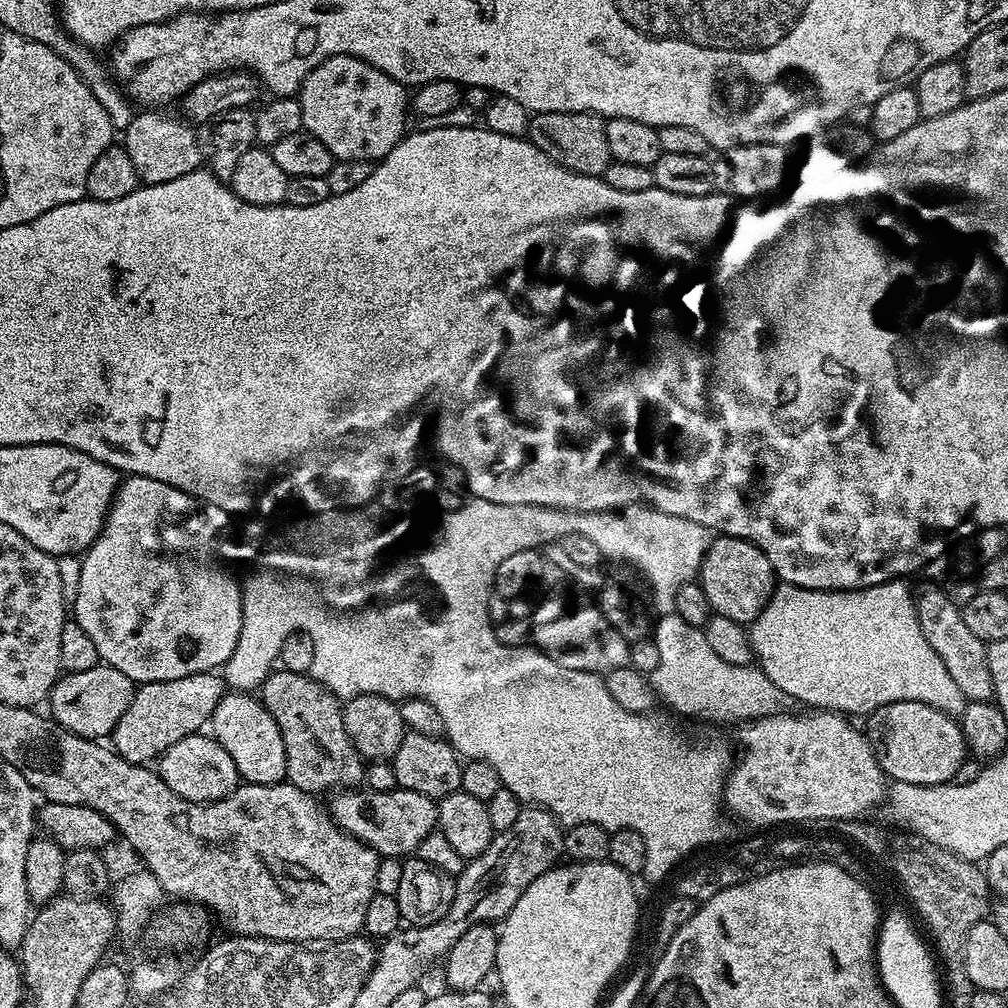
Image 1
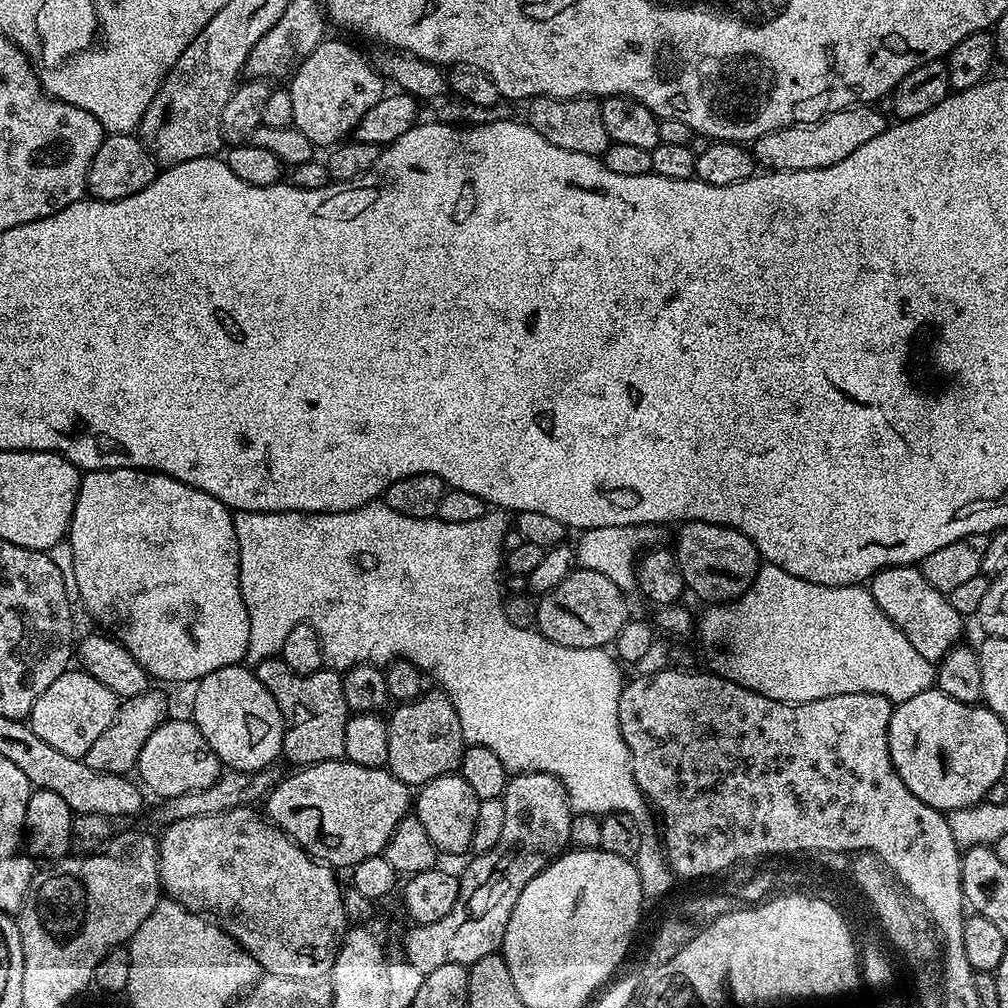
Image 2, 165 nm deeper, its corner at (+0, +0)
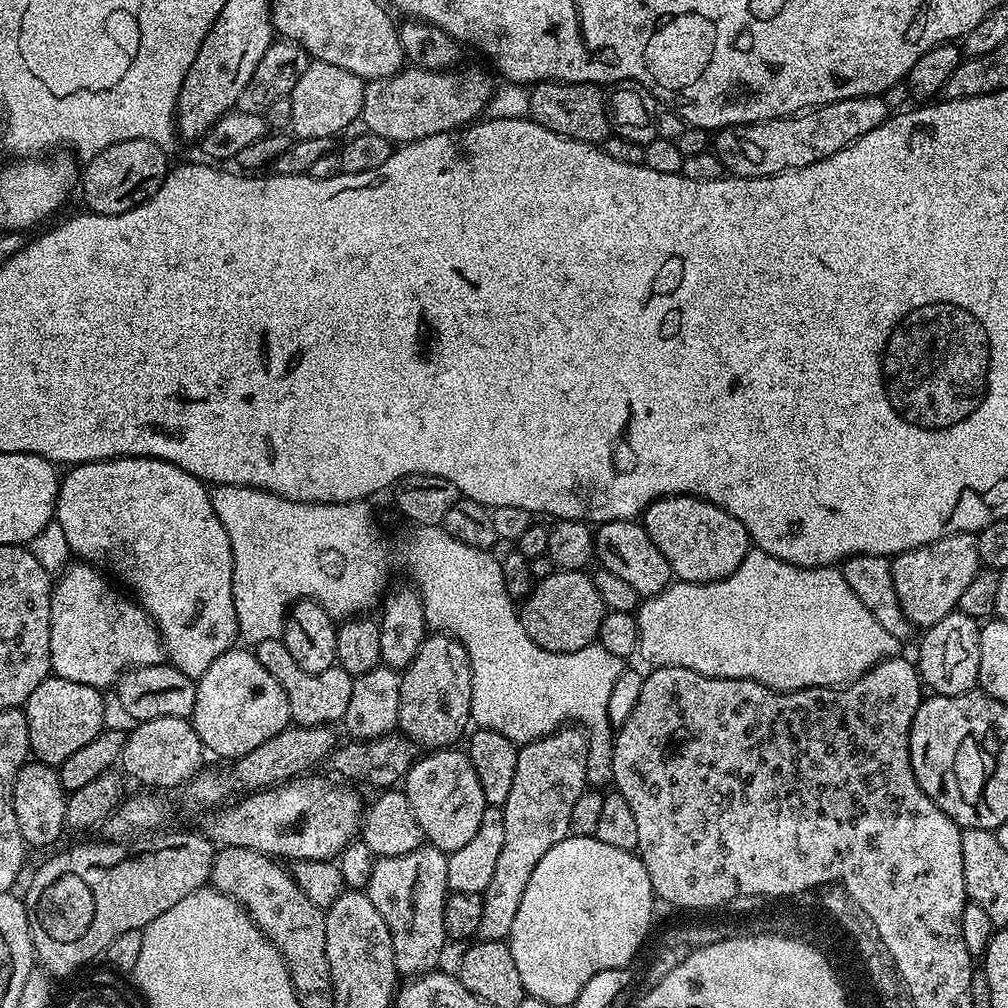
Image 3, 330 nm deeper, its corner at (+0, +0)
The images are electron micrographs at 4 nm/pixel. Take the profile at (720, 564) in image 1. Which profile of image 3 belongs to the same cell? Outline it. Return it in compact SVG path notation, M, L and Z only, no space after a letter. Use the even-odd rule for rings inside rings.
M664 496L654 500L644 509L642 523L646 534L650 534L650 542L670 562L673 577L685 584L709 584L734 574L750 550L746 526L734 514L699 496Z

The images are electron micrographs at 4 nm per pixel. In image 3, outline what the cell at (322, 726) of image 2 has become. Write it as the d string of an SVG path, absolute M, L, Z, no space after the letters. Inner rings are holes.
M280 638L257 644L254 651L258 662L262 662L262 666L266 666L266 670L270 670L270 675L278 681L278 686L282 686L282 690L288 695L292 724L332 726L343 721L346 706L350 703L350 690L354 679L349 672L337 666L330 670L322 670L322 674L310 674L306 670L302 670L302 666L298 666L298 662L294 662L290 650L286 650L283 639Z

